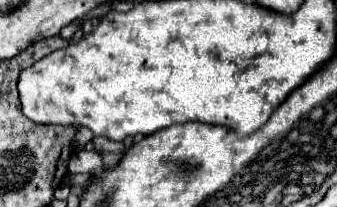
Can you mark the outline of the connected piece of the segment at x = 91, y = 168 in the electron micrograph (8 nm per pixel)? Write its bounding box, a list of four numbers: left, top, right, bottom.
[68,151,102,174]

